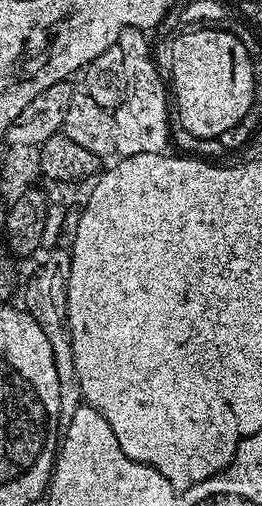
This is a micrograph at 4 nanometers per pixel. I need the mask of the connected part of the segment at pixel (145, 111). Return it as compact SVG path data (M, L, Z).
M125 29L116 44L119 51L123 51L123 68L127 75L127 91L123 103L112 110L115 147L121 157L163 153L170 148L171 97L166 82L165 85L161 82L161 73L153 62L153 49L145 37L148 37L146 30Z

